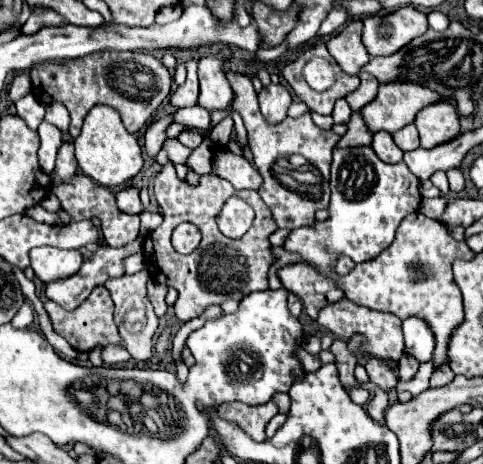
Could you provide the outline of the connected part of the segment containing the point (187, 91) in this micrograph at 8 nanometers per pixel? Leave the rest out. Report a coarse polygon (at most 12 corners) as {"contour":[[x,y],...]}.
{"contour":[[196,60],[186,62],[186,82],[172,96],[172,106],[198,100]]}

